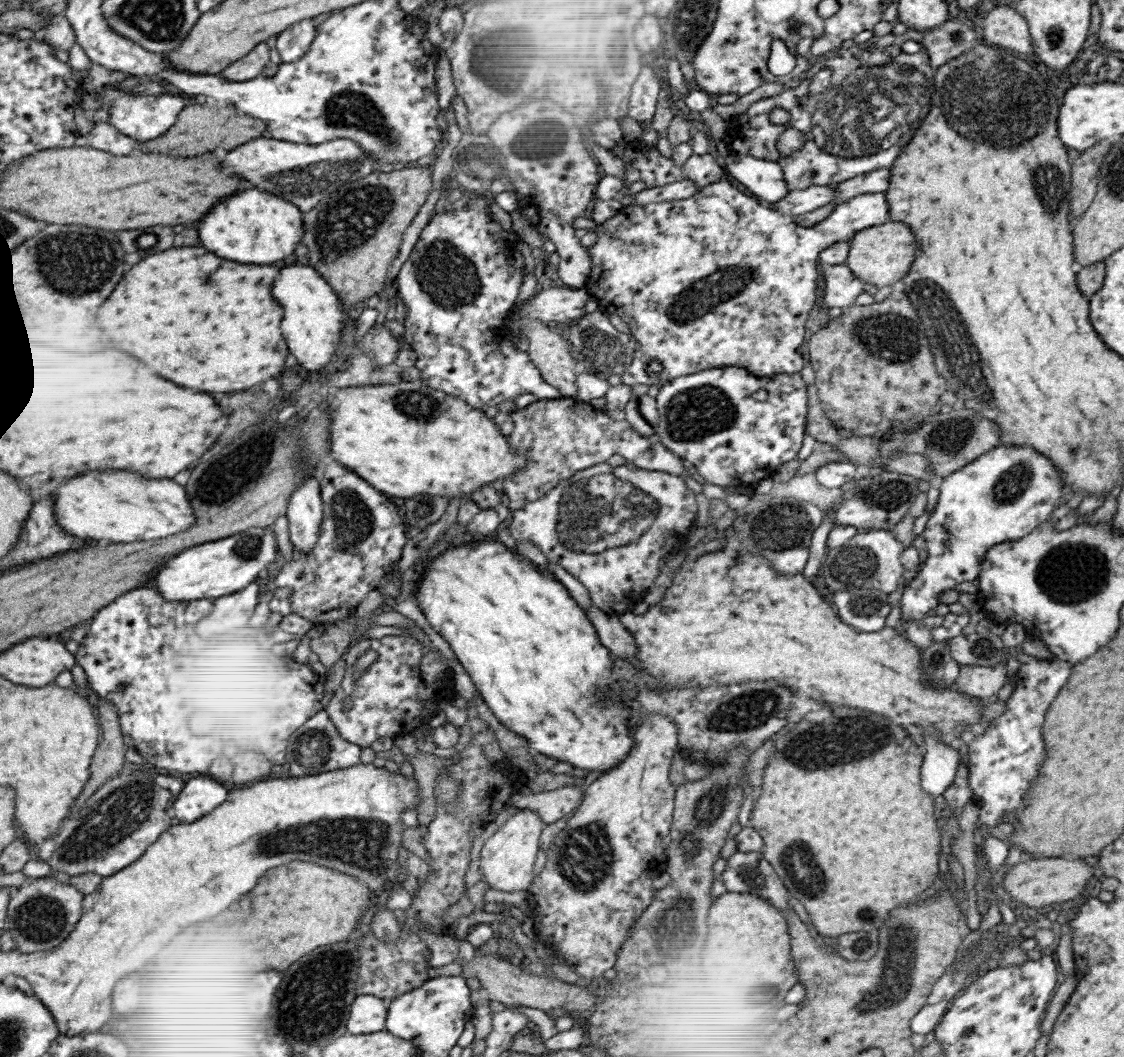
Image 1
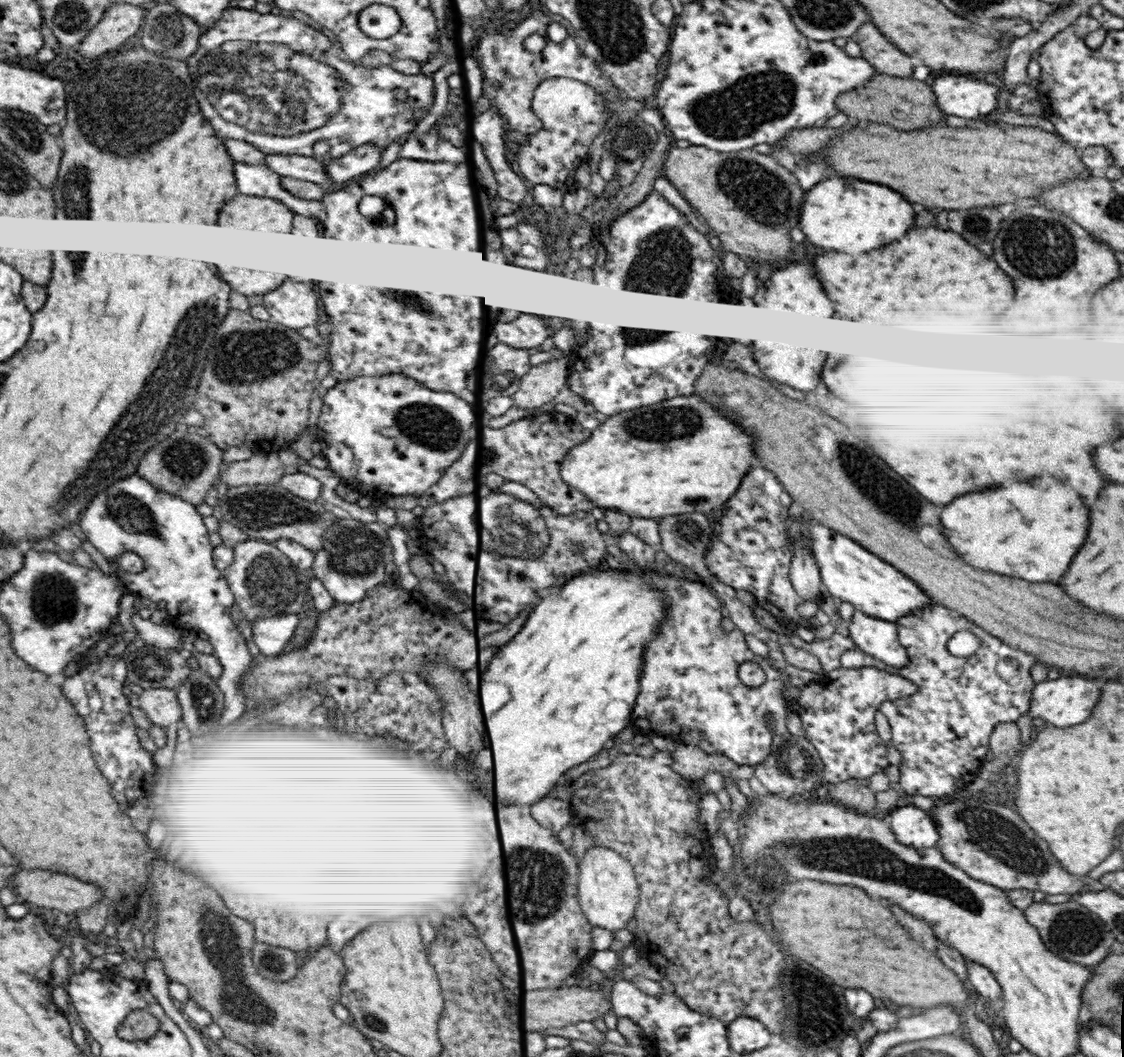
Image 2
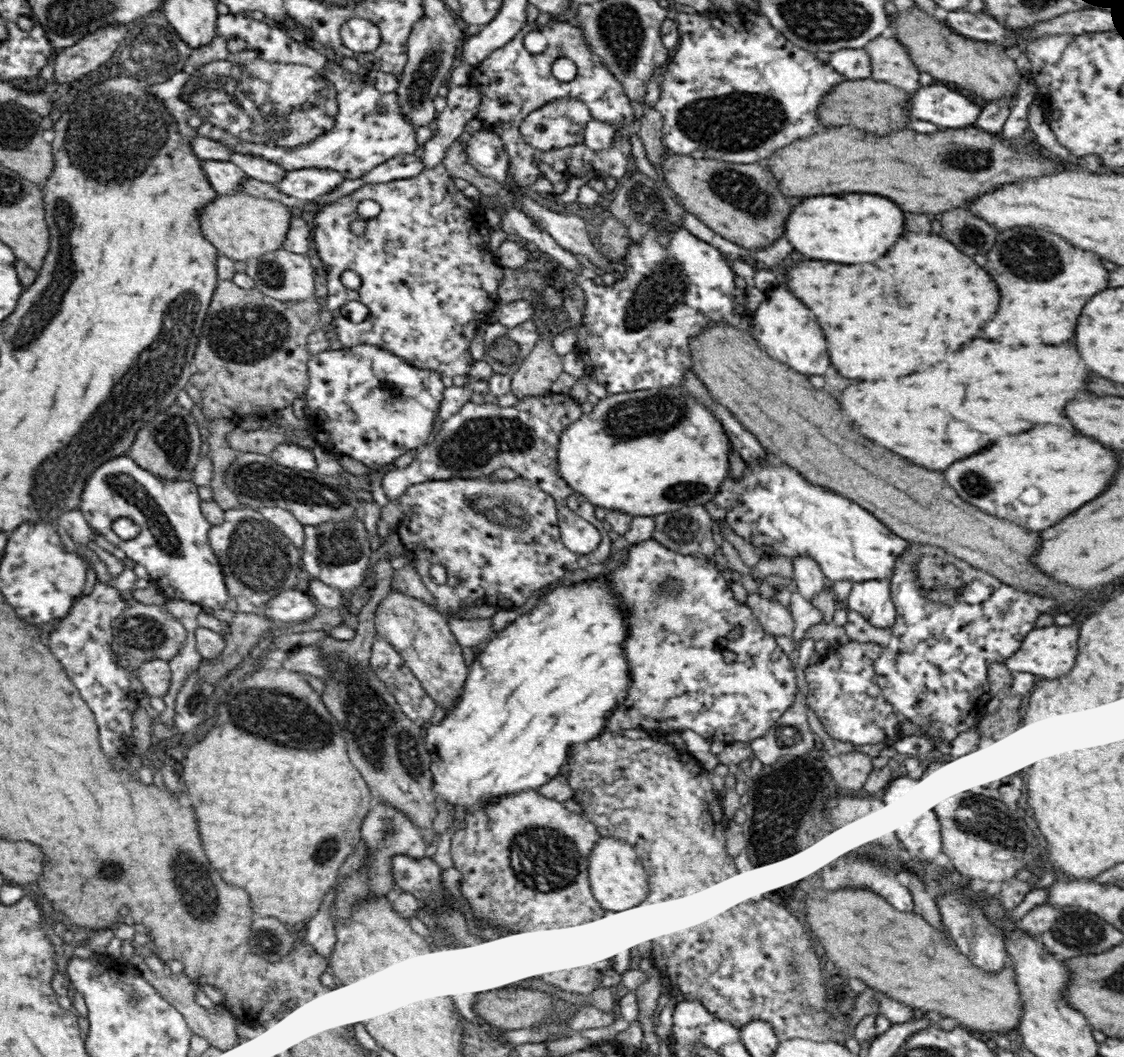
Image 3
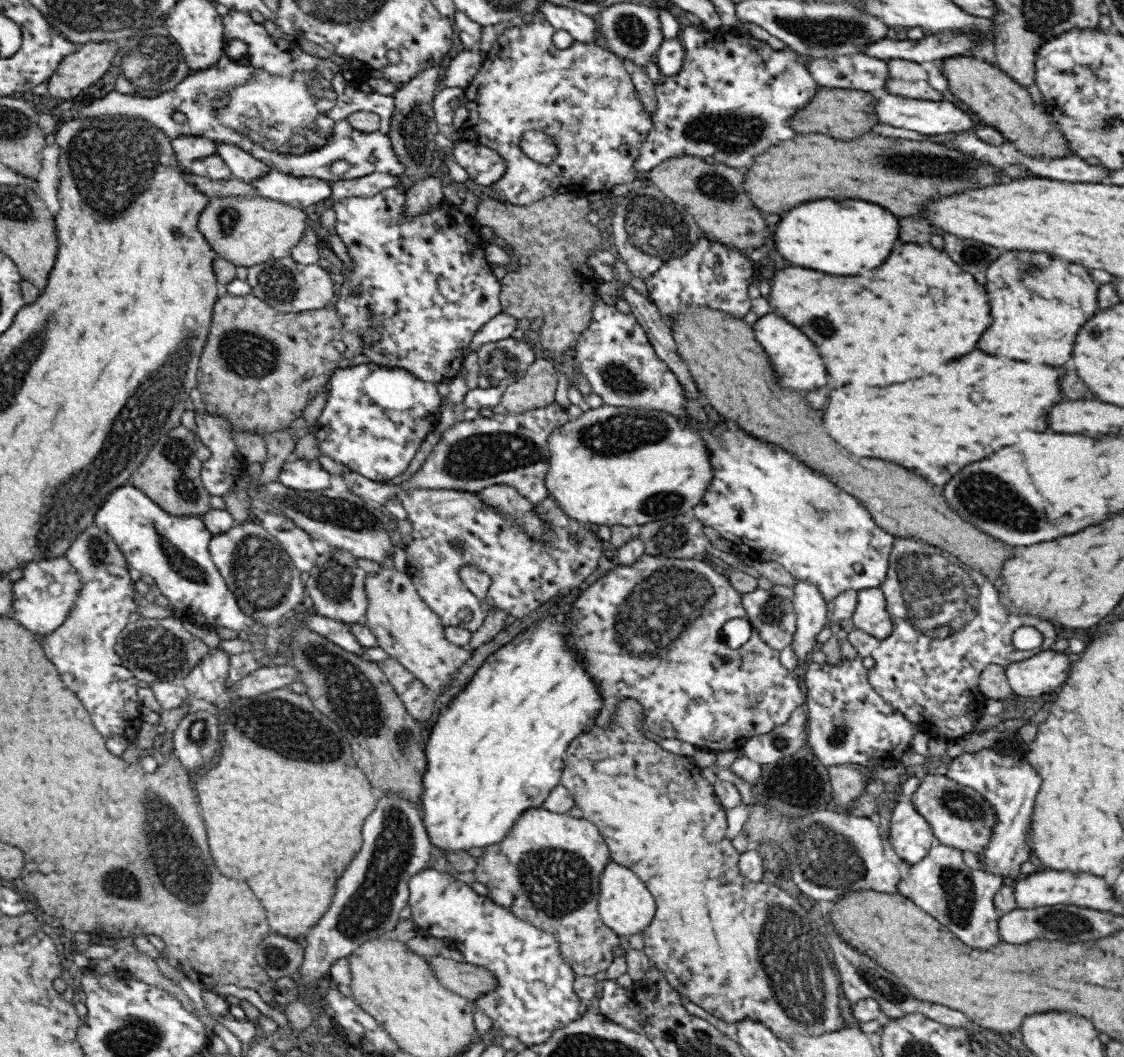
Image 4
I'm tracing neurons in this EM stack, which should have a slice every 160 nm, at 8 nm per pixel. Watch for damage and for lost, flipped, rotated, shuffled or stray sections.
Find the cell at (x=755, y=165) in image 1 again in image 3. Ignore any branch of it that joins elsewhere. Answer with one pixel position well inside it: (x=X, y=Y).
(x=302, y=185)

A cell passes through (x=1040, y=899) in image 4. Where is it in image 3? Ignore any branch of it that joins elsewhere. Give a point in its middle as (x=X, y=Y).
(x=1116, y=907)

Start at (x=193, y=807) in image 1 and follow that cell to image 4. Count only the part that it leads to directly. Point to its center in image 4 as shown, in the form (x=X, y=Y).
(x=910, y=837)

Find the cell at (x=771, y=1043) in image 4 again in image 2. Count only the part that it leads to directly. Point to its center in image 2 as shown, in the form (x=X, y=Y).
(x=746, y=1035)

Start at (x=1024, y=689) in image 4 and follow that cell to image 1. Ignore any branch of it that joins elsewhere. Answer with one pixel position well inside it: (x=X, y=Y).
(x=35, y=662)

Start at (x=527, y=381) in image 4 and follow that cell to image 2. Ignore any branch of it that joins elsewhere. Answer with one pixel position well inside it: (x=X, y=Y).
(x=538, y=387)

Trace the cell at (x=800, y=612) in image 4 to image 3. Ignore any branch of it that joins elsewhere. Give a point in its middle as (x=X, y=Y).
(x=808, y=578)

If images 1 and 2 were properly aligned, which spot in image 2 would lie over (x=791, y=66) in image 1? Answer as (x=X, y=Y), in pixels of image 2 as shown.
(x=345, y=40)

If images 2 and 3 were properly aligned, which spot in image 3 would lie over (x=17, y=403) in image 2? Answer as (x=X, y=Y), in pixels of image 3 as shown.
(x=9, y=373)

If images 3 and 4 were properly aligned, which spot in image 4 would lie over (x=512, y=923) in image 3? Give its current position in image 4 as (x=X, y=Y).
(x=519, y=942)

